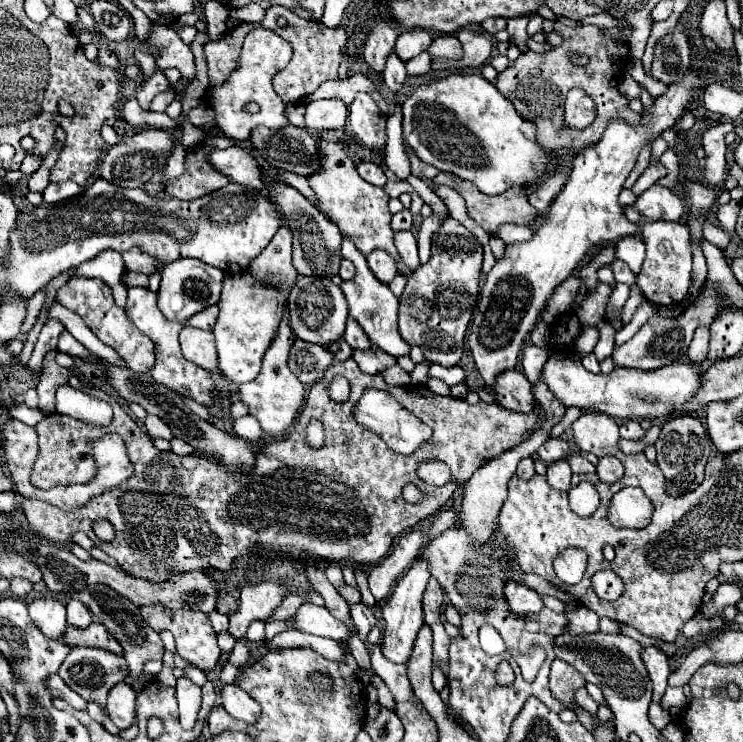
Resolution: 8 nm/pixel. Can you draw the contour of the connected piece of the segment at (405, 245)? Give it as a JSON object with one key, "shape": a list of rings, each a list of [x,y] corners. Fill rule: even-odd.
{"shape":[[[405,230],[405,232],[395,232],[395,246],[397,252],[403,260],[403,264],[413,272],[419,266],[419,256],[417,256],[417,240],[413,236],[413,232]]]}

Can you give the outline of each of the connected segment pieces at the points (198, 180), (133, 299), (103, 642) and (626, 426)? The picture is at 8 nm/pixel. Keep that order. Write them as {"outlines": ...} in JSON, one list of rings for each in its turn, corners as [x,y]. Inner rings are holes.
{"outlines":[[[[197,144],[185,154],[185,176],[179,176],[177,180],[171,180],[165,186],[165,192],[171,198],[177,200],[197,200],[213,190],[219,190],[227,186],[231,180],[227,176],[221,176],[211,164],[209,164],[209,152],[215,148]]],[[[129,288],[127,290],[127,318],[143,332],[147,334],[153,344],[155,344],[155,364],[149,370],[153,374],[153,378],[161,384],[165,384],[167,388],[175,390],[177,394],[191,398],[203,406],[211,406],[213,404],[213,392],[215,392],[215,384],[211,380],[211,374],[207,370],[203,370],[201,366],[185,360],[185,356],[181,354],[179,348],[179,332],[181,332],[181,324],[165,320],[165,316],[161,316],[161,310],[157,308],[157,296],[149,290],[149,288]]],[[[93,622],[89,628],[85,630],[77,630],[73,626],[69,626],[67,634],[61,638],[65,644],[75,644],[75,646],[95,646],[95,648],[103,648],[115,654],[123,654],[121,644],[115,640],[115,636],[103,626]]],[[[627,420],[621,426],[621,434],[627,440],[639,440],[639,438],[645,436],[645,430],[639,426],[639,420]]]]}

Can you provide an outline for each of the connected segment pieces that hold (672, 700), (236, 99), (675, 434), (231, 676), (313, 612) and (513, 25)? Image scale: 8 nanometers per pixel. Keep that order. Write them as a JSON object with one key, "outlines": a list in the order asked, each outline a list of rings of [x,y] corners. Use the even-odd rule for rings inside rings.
{"outlines":[[[[667,688],[663,698],[661,698],[661,706],[665,710],[673,708],[673,706],[685,706],[685,694],[683,694],[683,688]]],[[[255,28],[247,34],[243,50],[241,50],[241,66],[229,76],[229,80],[223,86],[209,90],[209,102],[215,110],[217,126],[225,136],[229,136],[237,142],[243,142],[243,140],[249,140],[251,130],[257,126],[267,126],[273,130],[289,126],[289,120],[285,114],[287,104],[275,94],[271,80],[279,70],[285,68],[285,64],[289,64],[291,54],[293,52],[291,52],[289,42],[283,40],[281,36],[277,36],[273,30]],[[247,102],[257,102],[261,106],[261,110],[255,116],[245,112],[243,108]]],[[[675,416],[661,426],[661,436],[655,442],[657,464],[663,468],[667,480],[667,492],[671,496],[681,496],[695,490],[703,482],[703,470],[711,454],[711,440],[703,422],[695,416]]],[[[227,662],[227,664],[223,666],[223,672],[221,672],[221,676],[219,676],[221,684],[223,684],[223,686],[227,686],[227,684],[233,684],[233,682],[237,680],[239,672],[241,672],[239,668],[235,668],[233,664],[229,664],[229,662]]],[[[303,604],[297,610],[297,622],[295,628],[307,634],[323,636],[323,638],[333,638],[333,640],[345,640],[349,632],[357,632],[353,620],[341,622],[329,614],[325,606],[315,606],[315,604]]],[[[519,16],[519,18],[509,18],[509,24],[507,24],[507,30],[509,30],[511,38],[515,38],[515,44],[519,46],[521,52],[527,50],[527,46],[525,46],[525,40],[529,38],[525,32],[527,22],[529,22],[529,16]]]]}

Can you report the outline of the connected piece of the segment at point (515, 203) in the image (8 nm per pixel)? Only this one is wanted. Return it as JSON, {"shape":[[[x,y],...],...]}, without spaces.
{"shape":[[[461,180],[461,196],[467,202],[467,216],[485,232],[495,234],[501,224],[533,224],[537,210],[529,204],[523,188],[511,188],[499,196],[485,196],[471,182]]]}

